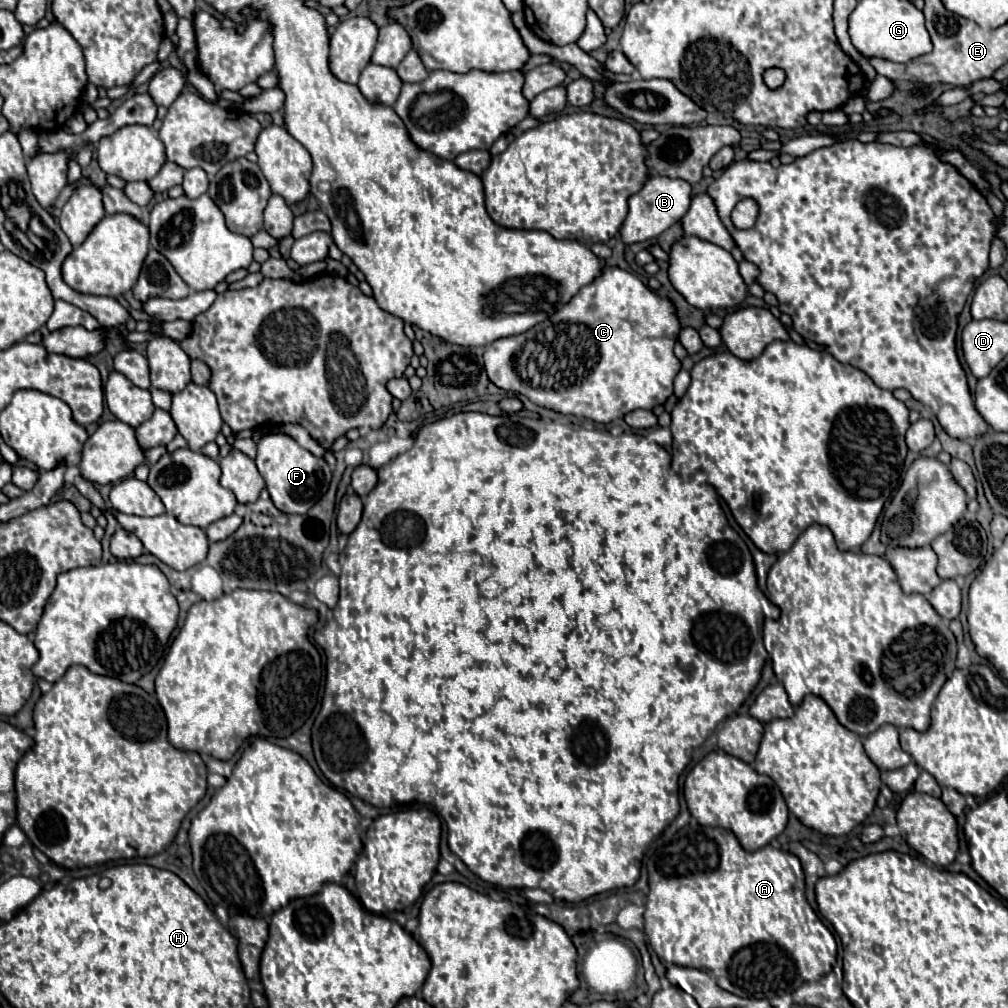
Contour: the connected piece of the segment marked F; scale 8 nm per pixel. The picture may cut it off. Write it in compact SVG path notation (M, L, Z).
M267 434L257 444L255 464L267 484L273 504L285 514L307 514L327 492L331 482L331 470L323 458L313 456L301 448L293 438L285 434Z

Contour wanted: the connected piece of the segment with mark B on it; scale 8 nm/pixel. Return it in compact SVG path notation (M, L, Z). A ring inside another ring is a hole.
M649 176L639 192L629 196L629 214L621 226L623 244L651 242L663 230L679 222L691 204L691 184L685 180L673 180L667 176Z

